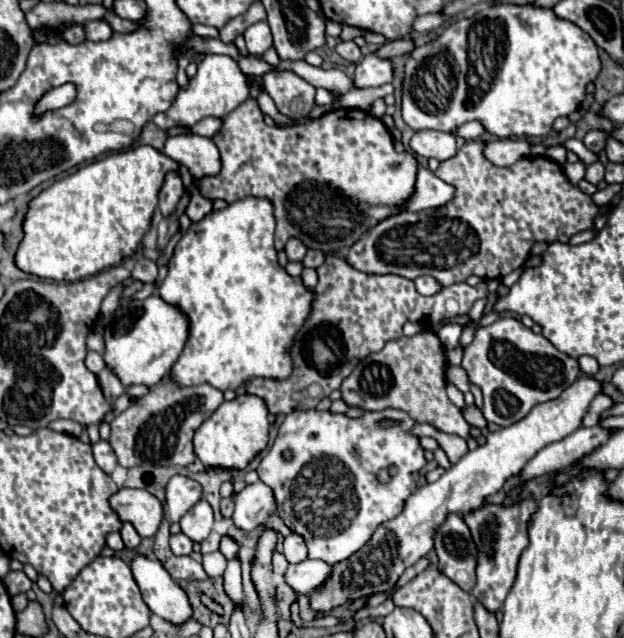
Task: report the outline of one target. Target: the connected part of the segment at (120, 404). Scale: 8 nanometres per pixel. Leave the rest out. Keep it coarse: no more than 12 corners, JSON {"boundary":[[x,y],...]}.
{"boundary":[[124,393],[114,401],[114,411],[108,415],[112,421],[120,411],[128,409],[134,399]]}

